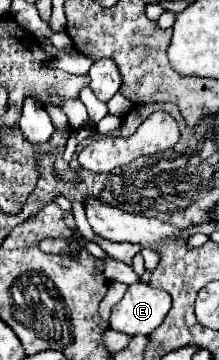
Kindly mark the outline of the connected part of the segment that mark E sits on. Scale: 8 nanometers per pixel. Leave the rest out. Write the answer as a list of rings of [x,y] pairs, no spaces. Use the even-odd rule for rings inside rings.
[[[139,281],[129,285],[123,299],[111,309],[109,327],[131,337],[137,333],[149,335],[163,323],[169,307],[169,293]]]

